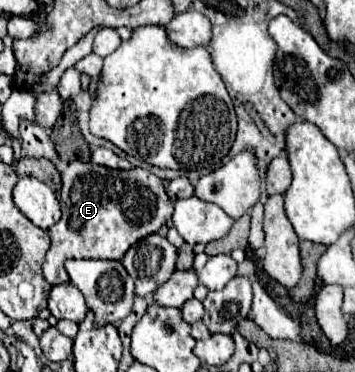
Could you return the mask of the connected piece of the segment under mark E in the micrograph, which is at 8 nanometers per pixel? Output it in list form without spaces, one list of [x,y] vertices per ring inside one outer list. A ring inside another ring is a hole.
[[[72,161],[62,171],[60,205],[62,205],[62,219],[48,229],[52,237],[52,247],[44,261],[44,277],[50,285],[68,283],[68,273],[64,271],[66,259],[118,259],[120,261],[124,253],[132,247],[132,243],[140,241],[150,233],[156,233],[172,217],[174,211],[174,205],[164,189],[164,181],[154,173],[138,167],[132,167],[128,171],[118,171],[118,169],[108,169],[82,161]]]

